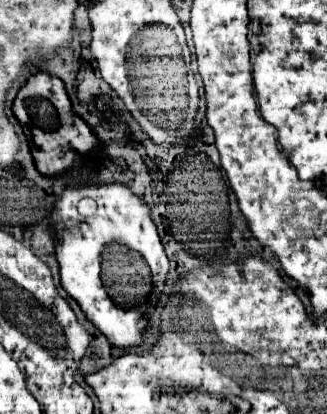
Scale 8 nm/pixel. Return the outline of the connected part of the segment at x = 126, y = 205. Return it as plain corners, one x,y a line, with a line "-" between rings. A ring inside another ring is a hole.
119,182
86,183
82,184
81,188
67,186
55,202
51,220
53,220
51,224
57,224
57,222
63,224
61,230
57,234
53,232
51,236
55,240
55,256
59,262
61,286
65,288
65,292
79,302
87,318
107,336
107,340
113,346
123,348
123,350
139,346
139,342
143,340
141,334
145,332
149,324
147,312
149,308
157,304
157,298
165,286
165,276
169,270
169,260
159,240
159,234
157,234
147,202
135,192
131,192
129,186
119,184
-
83,198
97,202
97,210
93,216
82,216
77,210
77,204

